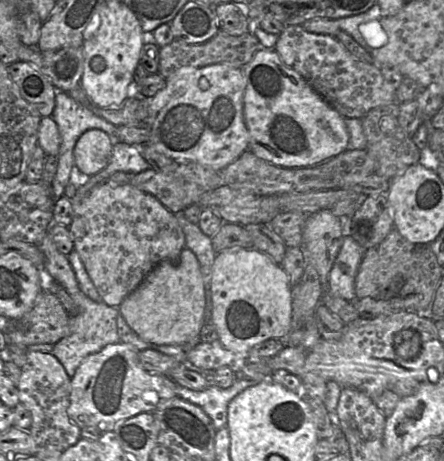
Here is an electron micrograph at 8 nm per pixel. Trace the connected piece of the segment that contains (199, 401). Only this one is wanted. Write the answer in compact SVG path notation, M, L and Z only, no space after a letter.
M237 378L232 386L221 388L210 384L202 391L195 391L181 385L177 386L177 396L198 405L210 417L214 428L217 430L227 427L227 413L229 402L247 387L257 384L262 380Z

